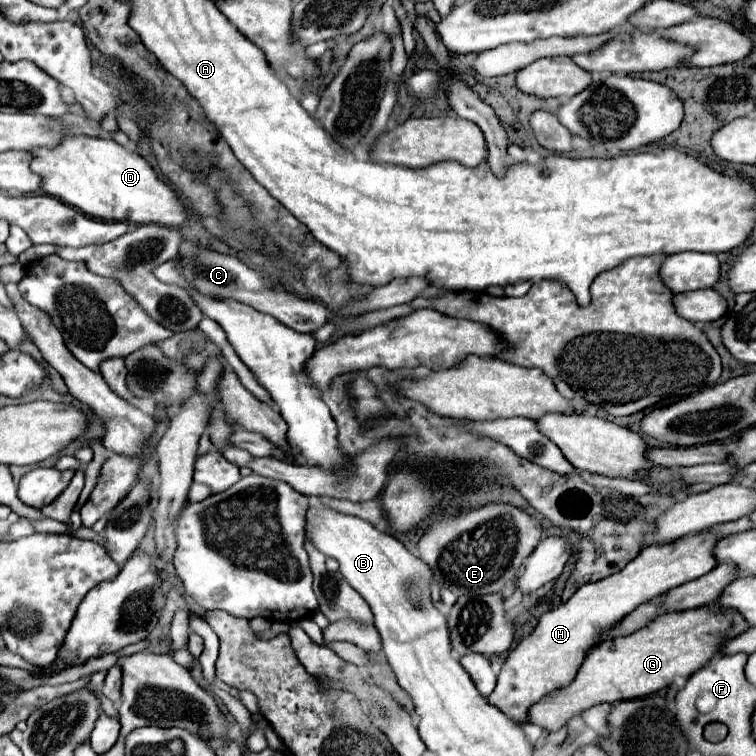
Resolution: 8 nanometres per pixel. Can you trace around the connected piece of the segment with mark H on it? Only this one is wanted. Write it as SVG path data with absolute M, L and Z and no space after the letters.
M702 531L666 545L648 547L636 559L632 559L632 563L628 563L620 573L614 573L596 583L582 585L558 609L544 613L536 629L528 637L524 637L514 651L510 651L506 665L498 675L496 689L492 691L488 701L496 705L502 713L506 713L510 719L518 721L518 725L524 725L530 705L534 705L550 691L568 685L574 679L580 663L584 661L586 651L596 645L600 631L618 623L644 601L656 599L666 591L712 571L718 565L714 557L716 543L716 533Z

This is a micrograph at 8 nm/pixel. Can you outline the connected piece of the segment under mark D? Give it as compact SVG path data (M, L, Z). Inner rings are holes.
M64 135L56 147L34 147L30 153L30 169L32 173L40 175L40 189L52 197L58 197L60 201L78 207L82 213L104 219L104 221L130 221L130 223L156 223L166 227L178 227L186 221L184 207L180 205L176 193L170 185L158 179L156 171L150 167L148 161L144 161L138 153L118 145L112 139L96 139L86 135Z

